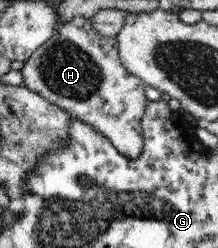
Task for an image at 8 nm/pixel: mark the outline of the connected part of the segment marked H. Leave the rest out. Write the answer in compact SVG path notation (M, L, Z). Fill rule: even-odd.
M73 17L23 63L23 86L66 110L73 118L93 127L112 142L126 159L142 155L142 115L146 111L146 82L132 75L120 61L116 37L101 34L93 19Z

